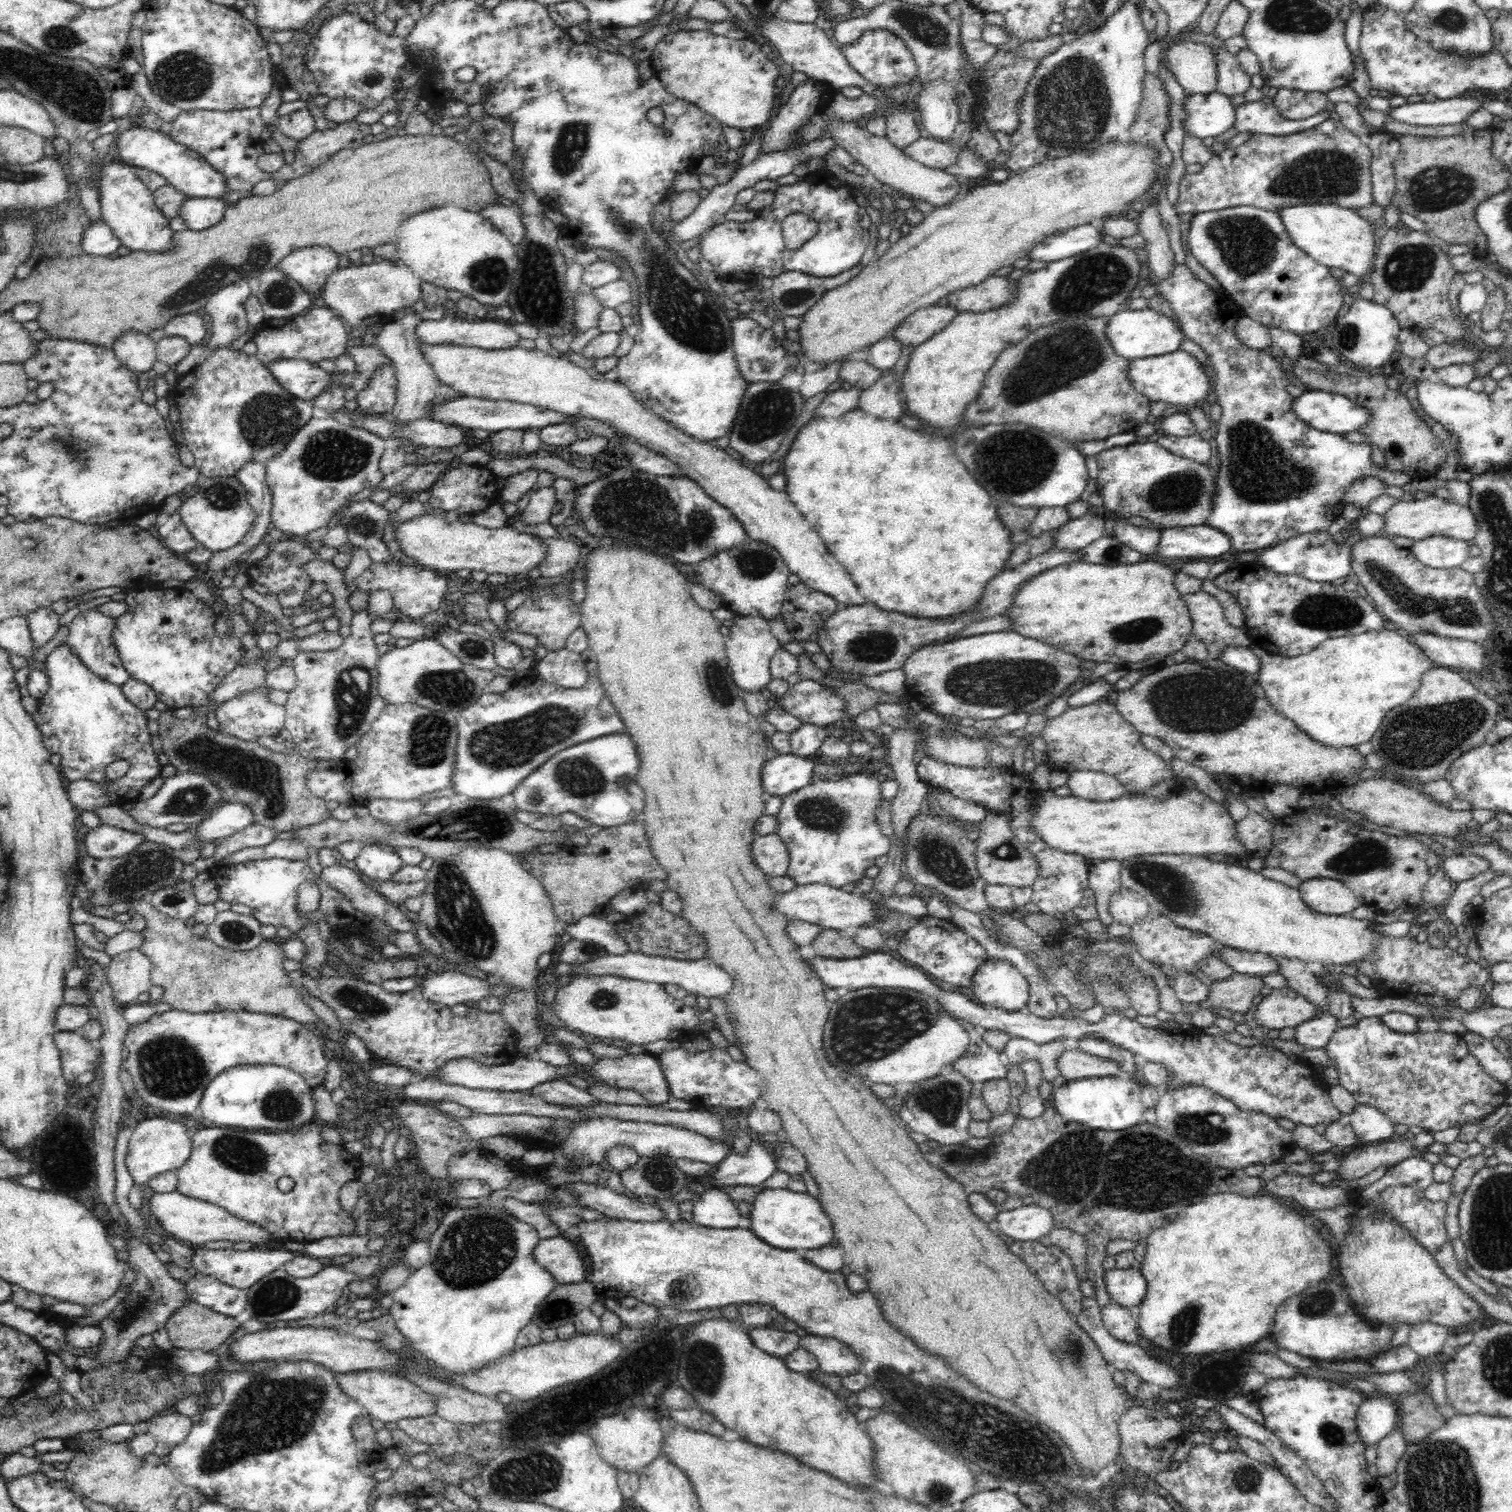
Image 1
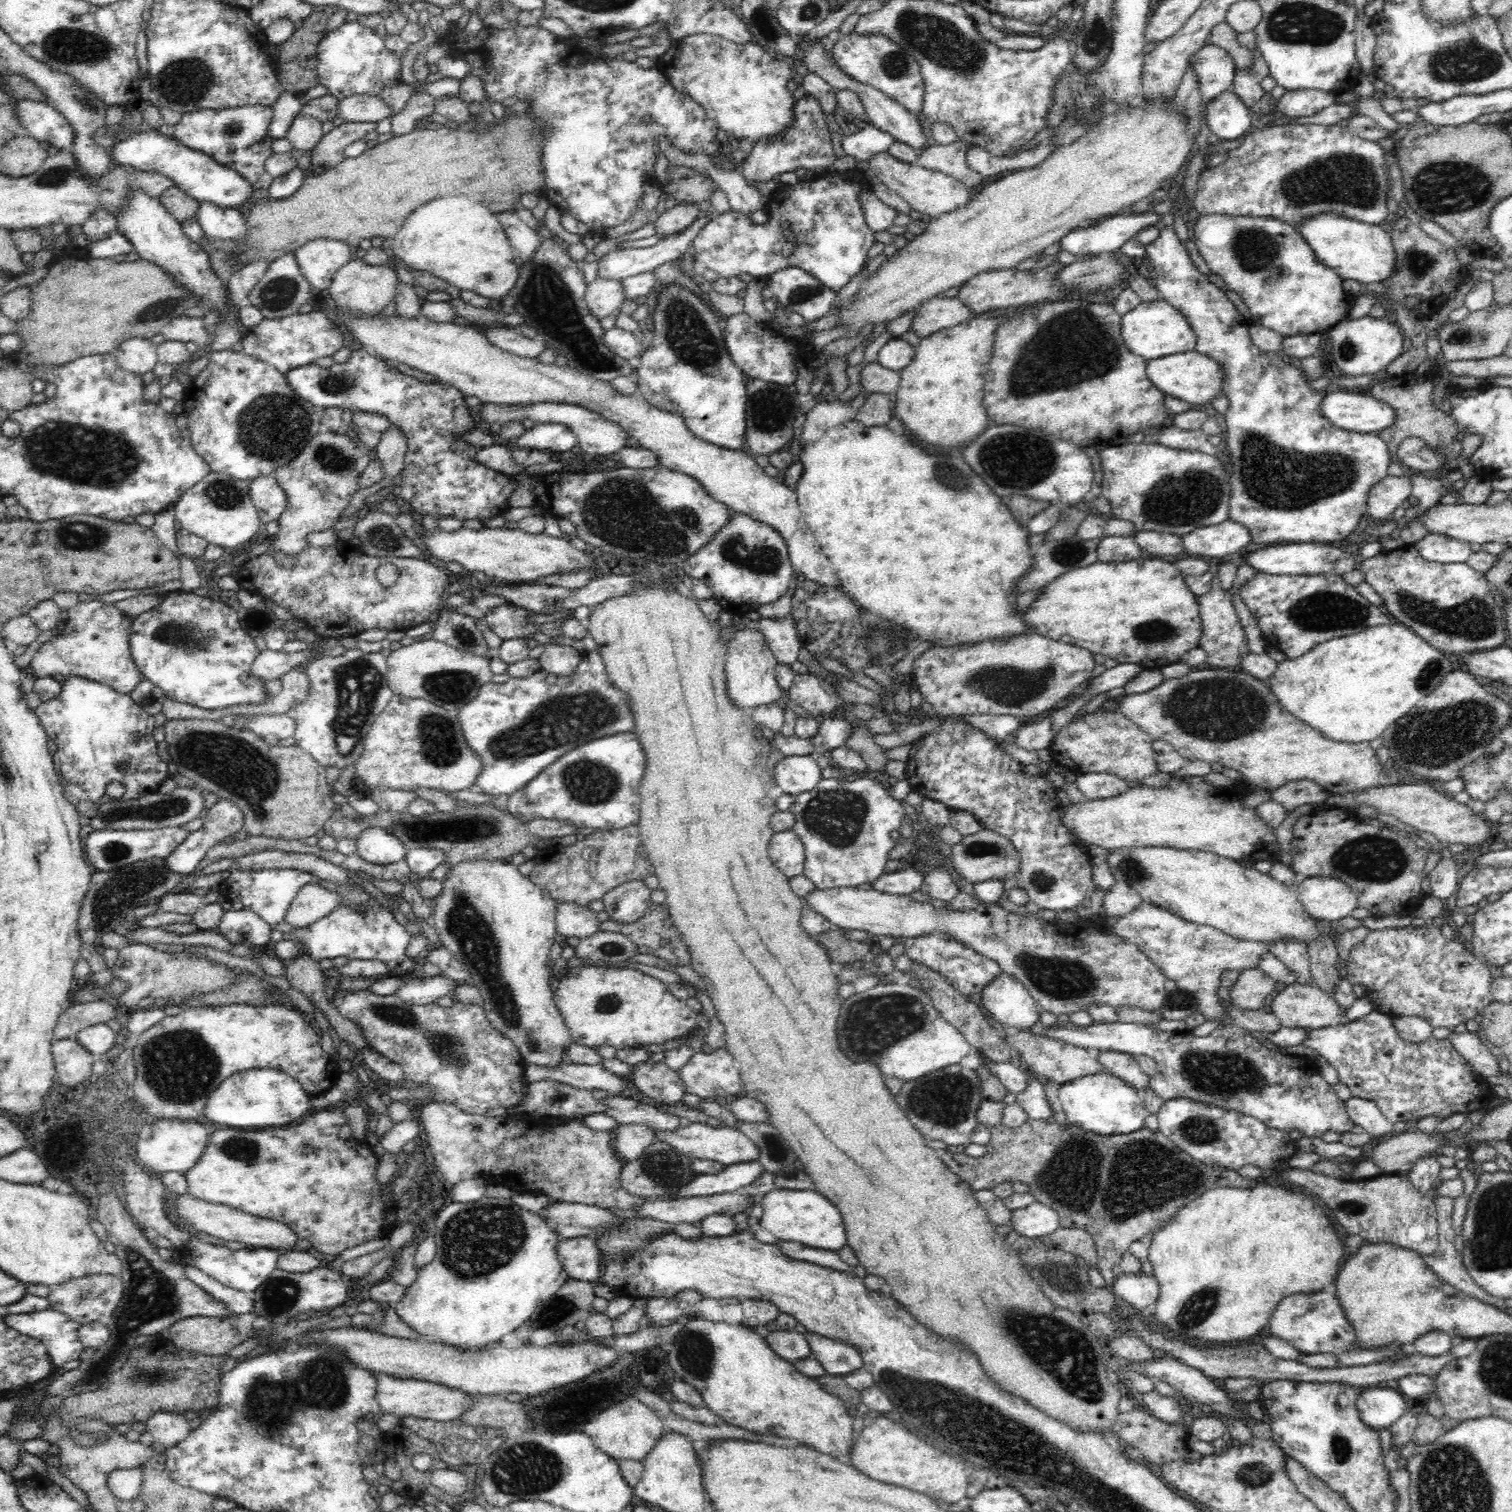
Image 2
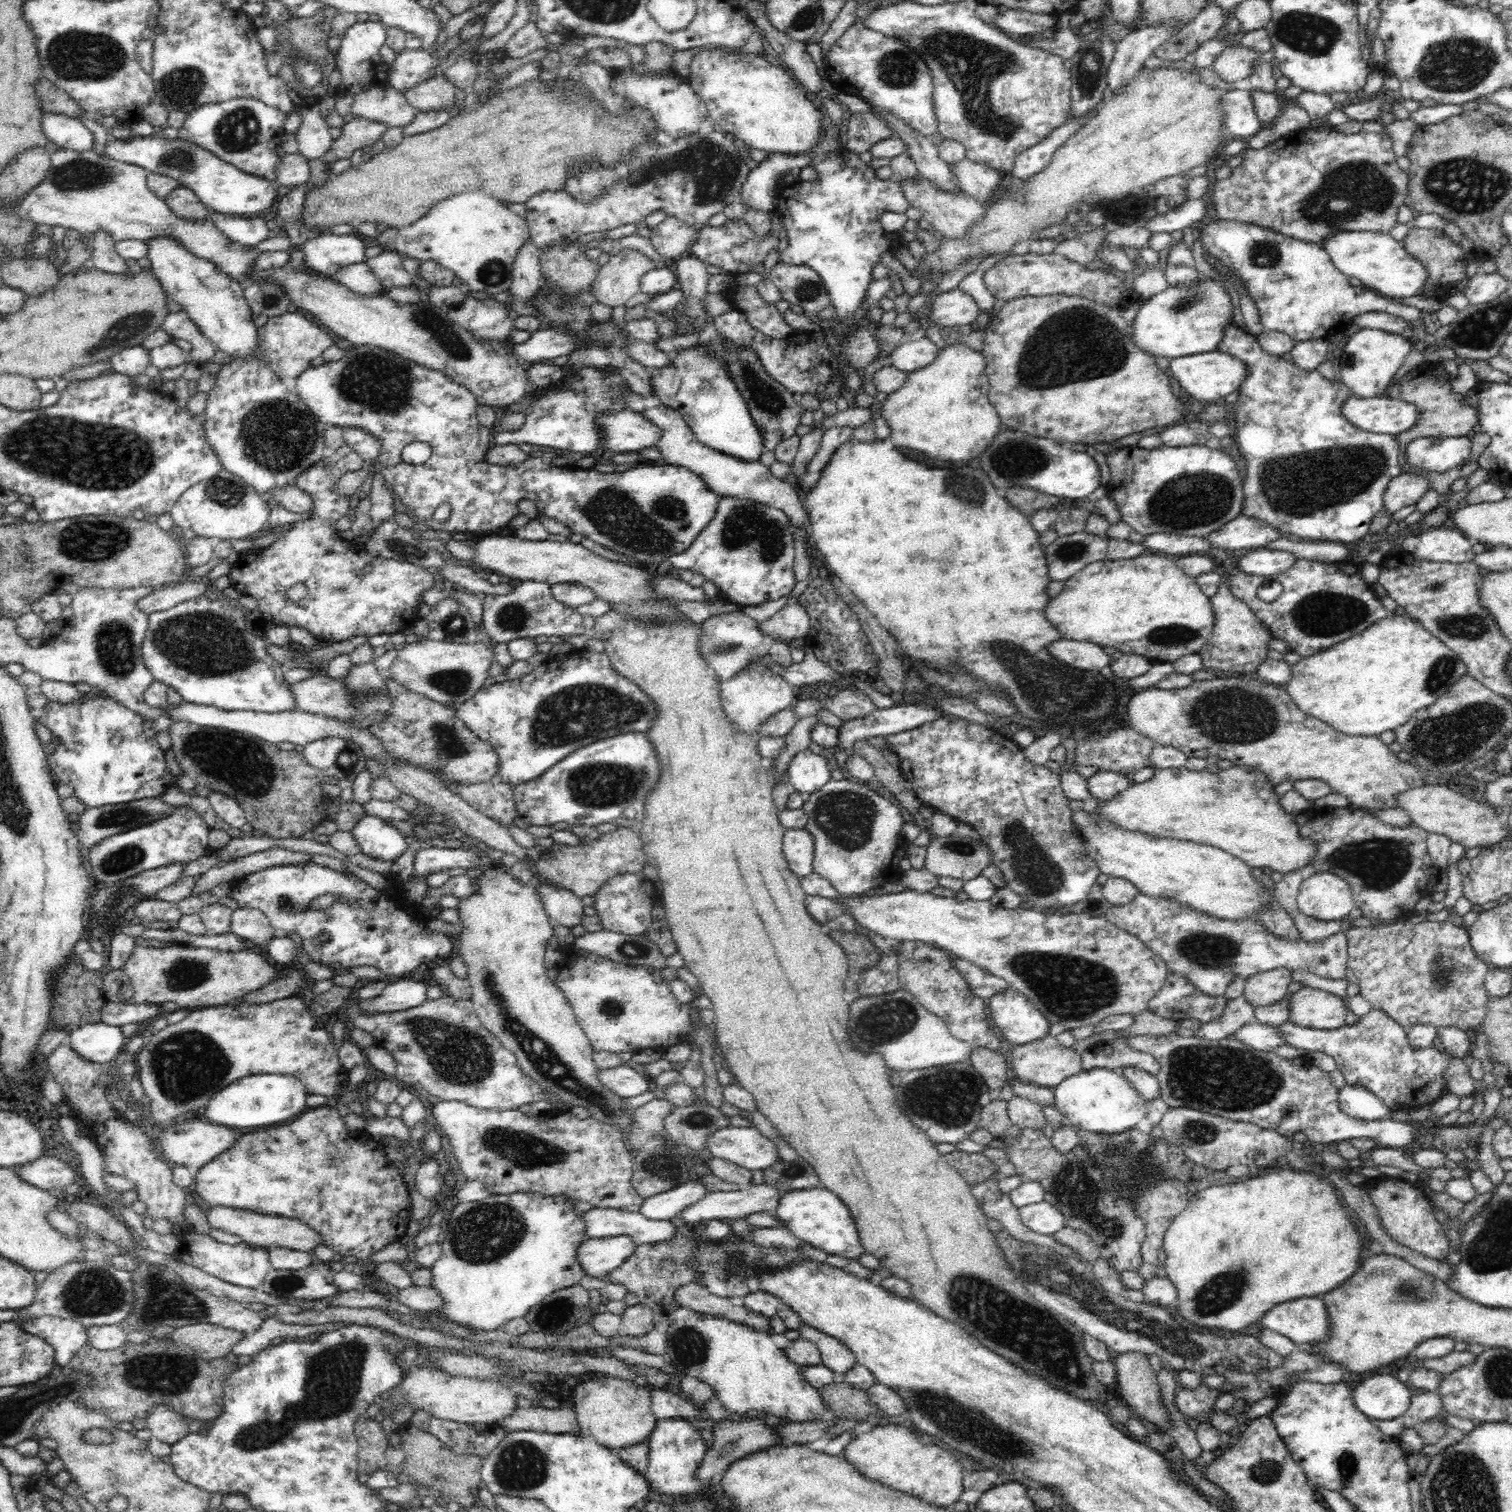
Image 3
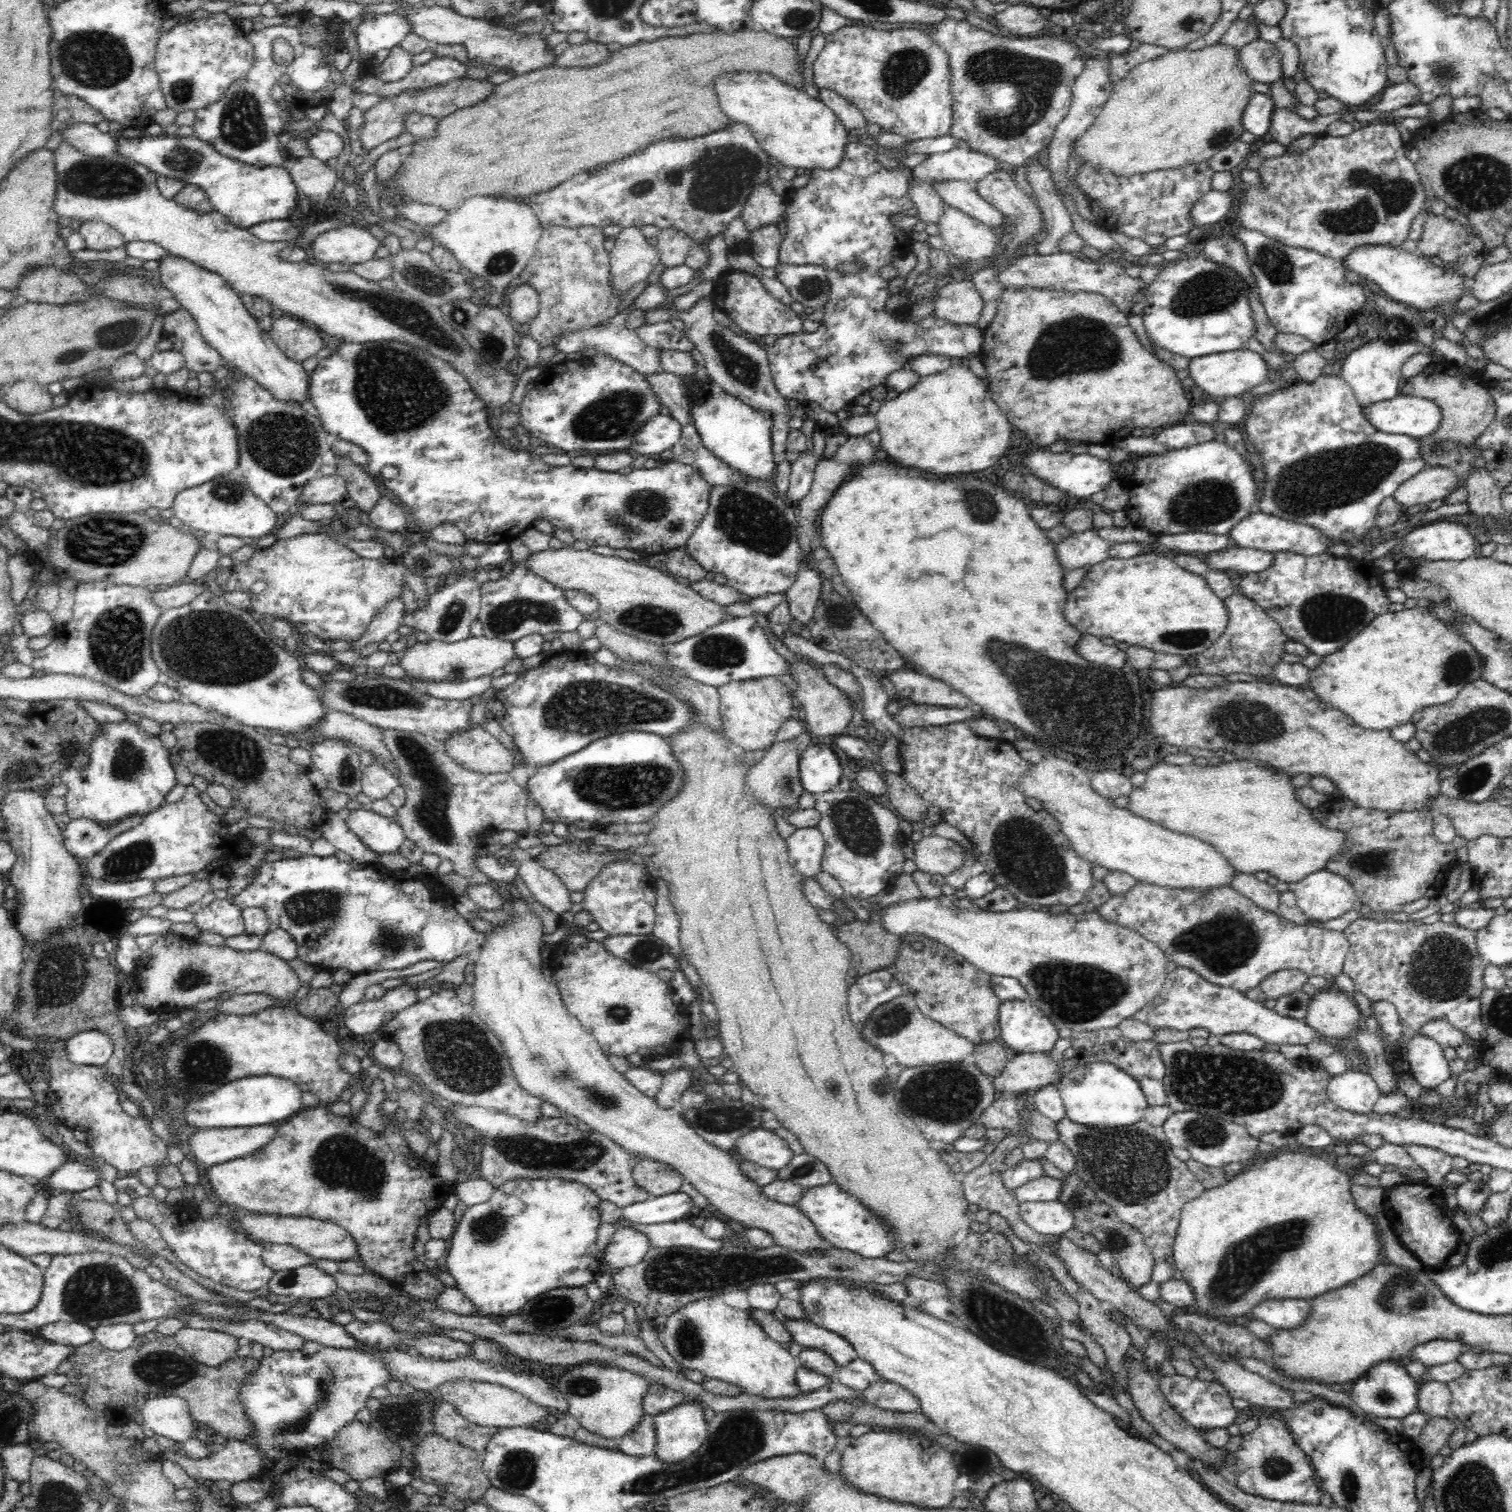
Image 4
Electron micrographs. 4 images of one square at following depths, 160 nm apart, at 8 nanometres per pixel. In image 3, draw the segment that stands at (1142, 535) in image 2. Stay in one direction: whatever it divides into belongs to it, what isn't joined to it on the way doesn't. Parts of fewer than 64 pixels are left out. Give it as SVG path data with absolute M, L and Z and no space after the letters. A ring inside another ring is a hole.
M1168 533L1146 535L1141 543L1152 552L1172 554L1172 556L1200 554L1200 552L1206 552L1212 547L1205 537Z

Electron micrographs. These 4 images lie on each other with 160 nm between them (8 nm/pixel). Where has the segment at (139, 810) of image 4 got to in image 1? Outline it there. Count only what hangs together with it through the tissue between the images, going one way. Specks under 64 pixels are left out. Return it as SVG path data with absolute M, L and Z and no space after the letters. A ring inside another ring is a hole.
M60 644L58 648L50 652L45 661L45 668L49 678L49 687L46 694L39 698L40 707L32 714L32 719L38 731L41 731L42 742L45 742L46 750L49 750L50 754L62 756L60 768L64 779L68 782L88 779L102 783L112 804L122 805L138 800L142 787L159 776L163 767L158 763L156 752L150 744L152 734L148 730L149 719L146 712L134 706L134 703L126 698L121 687L103 681L96 676L96 673L86 668L64 644ZM116 760L128 760L131 765L122 778L117 778L113 790L113 783L107 782L105 778L105 770Z

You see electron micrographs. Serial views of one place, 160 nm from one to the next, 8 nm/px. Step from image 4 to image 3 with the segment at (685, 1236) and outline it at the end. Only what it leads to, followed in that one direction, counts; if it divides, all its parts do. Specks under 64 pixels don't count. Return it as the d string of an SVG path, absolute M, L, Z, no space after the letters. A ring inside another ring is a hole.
M592 1208L582 1214L588 1239L629 1236L636 1245L670 1241L678 1232L670 1220L650 1220L639 1212Z

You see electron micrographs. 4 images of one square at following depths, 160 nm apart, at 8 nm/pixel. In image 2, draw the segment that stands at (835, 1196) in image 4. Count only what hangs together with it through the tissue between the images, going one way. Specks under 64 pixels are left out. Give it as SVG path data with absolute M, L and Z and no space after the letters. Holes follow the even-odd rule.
M771 1190L759 1205L762 1206L762 1216L759 1218L762 1228L778 1240L799 1242L804 1246L832 1251L846 1246L846 1230L840 1212L833 1203L830 1204L826 1196L817 1191Z

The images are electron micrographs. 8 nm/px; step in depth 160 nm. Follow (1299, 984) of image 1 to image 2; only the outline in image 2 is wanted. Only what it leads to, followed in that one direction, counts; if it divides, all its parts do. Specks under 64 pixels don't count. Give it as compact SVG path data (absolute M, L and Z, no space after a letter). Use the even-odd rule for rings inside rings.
M1276 940L1270 942L1268 950L1282 961L1295 976L1295 983L1302 986L1312 985L1314 979L1310 972L1308 946L1301 940Z

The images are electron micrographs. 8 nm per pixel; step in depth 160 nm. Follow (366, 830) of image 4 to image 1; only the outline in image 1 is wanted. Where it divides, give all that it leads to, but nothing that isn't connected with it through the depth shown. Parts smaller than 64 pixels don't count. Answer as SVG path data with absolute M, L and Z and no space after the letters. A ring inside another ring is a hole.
M383 844L363 845L355 862L356 870L360 870L370 879L381 881L391 880L406 867L395 847Z

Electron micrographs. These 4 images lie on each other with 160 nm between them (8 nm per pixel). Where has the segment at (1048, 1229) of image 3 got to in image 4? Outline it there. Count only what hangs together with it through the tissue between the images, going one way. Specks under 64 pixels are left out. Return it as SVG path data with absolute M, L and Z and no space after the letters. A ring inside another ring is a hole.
M1022 1202L1018 1204L1018 1210L1022 1215L1022 1220L1034 1229L1037 1233L1062 1236L1070 1230L1074 1224L1073 1211L1064 1203L1060 1202Z

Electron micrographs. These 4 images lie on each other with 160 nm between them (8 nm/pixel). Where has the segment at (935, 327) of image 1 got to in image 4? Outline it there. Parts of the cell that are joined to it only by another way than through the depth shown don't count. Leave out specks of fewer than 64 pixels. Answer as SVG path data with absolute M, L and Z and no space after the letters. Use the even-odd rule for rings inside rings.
M970 278L955 279L937 292L932 313L948 322L974 326L981 317L984 301Z

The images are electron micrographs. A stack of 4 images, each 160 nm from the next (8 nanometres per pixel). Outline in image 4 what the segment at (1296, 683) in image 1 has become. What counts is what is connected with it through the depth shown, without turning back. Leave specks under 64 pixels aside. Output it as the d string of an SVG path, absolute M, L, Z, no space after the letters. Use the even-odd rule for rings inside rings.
M1417 604L1415 608L1379 615L1342 649L1323 657L1317 668L1310 669L1305 687L1313 690L1325 706L1338 708L1364 730L1391 730L1409 722L1418 710L1450 702L1464 685L1481 678L1484 660L1466 639L1453 631L1451 624L1444 624L1432 616L1434 613L1431 606Z

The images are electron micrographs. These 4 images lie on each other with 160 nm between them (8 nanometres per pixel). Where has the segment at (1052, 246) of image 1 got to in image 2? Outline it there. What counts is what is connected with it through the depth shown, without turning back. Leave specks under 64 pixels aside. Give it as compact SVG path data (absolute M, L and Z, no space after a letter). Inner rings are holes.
M1153 210L1143 215L1125 211L1086 223L1069 231L1059 242L1062 251L1074 256L1118 252L1122 244L1135 239L1144 228L1157 226L1160 215Z

